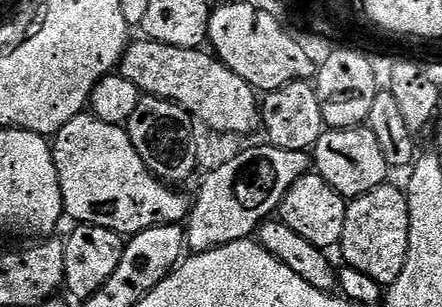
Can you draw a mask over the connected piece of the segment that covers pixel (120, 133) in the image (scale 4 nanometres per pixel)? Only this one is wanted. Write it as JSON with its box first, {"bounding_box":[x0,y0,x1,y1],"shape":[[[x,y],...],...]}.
{"bounding_box":[50,112,190,236],"shape":[[[85,112],[61,128],[51,139],[50,145],[62,188],[64,212],[69,219],[73,218],[73,223],[110,228],[121,236],[131,236],[146,232],[146,228],[174,226],[187,219],[190,213],[190,198],[179,194],[176,191],[179,189],[161,182],[148,171],[124,126],[106,124],[106,120],[98,120],[91,112]]]}

